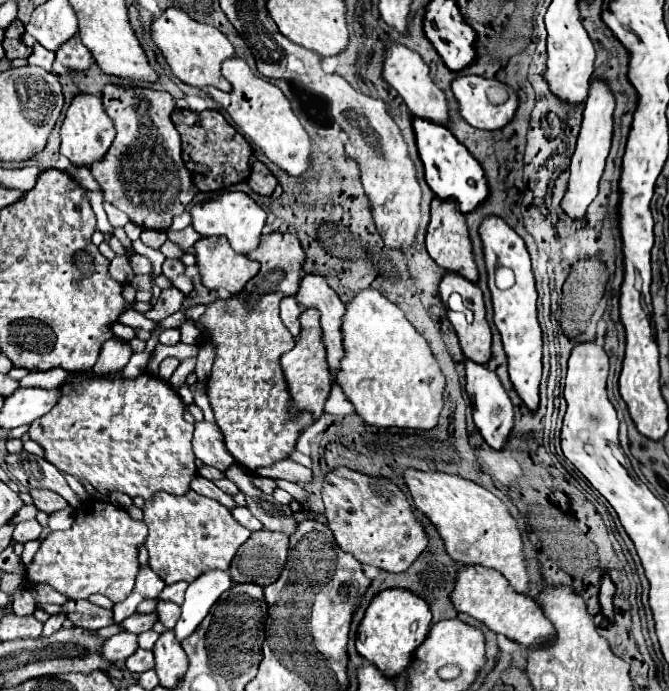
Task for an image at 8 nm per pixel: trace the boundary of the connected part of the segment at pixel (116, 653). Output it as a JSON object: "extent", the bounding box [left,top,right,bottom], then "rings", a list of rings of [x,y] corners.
{"extent":[99,631,137,663],"rings":[[[123,631],[123,633],[117,633],[109,639],[105,639],[99,653],[103,653],[103,657],[107,661],[117,663],[117,661],[125,661],[135,649],[137,649],[137,635]]]}

